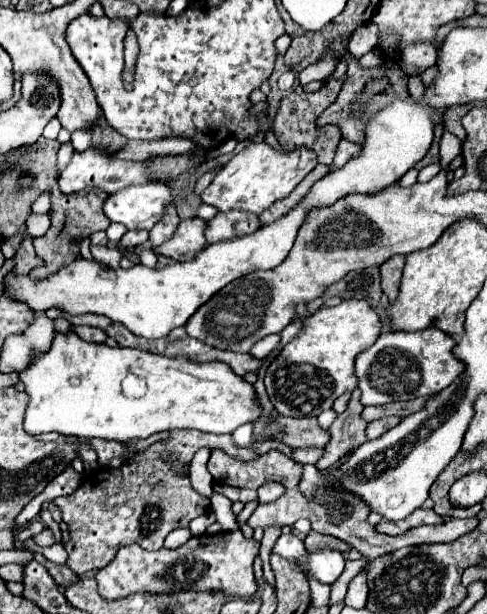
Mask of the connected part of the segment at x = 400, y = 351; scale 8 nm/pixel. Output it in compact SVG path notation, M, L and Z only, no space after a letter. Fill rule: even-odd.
M441 329L423 331L385 331L381 337L361 351L355 361L361 403L363 405L385 405L393 401L405 401L415 397L429 397L453 383L461 375L461 363L453 357L453 337Z

